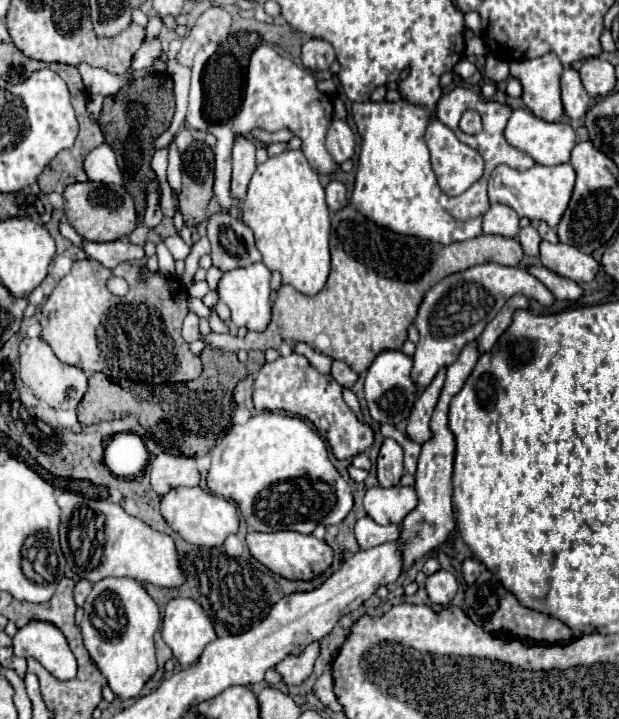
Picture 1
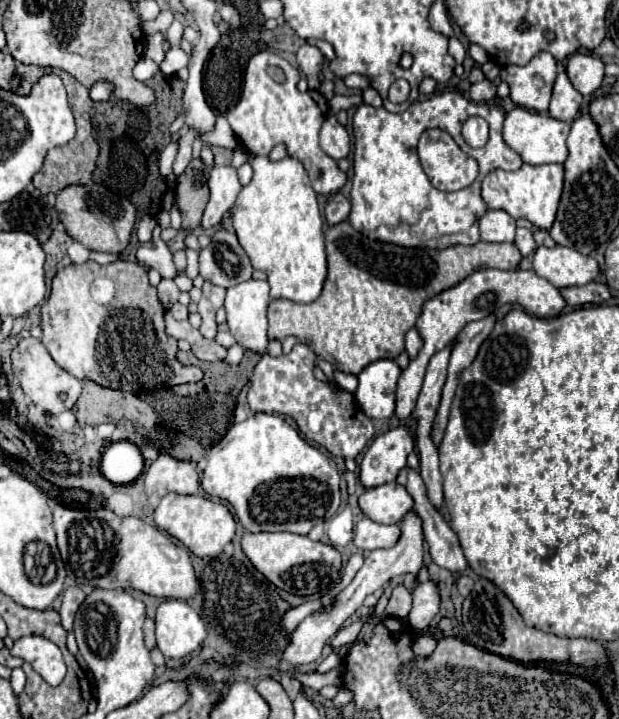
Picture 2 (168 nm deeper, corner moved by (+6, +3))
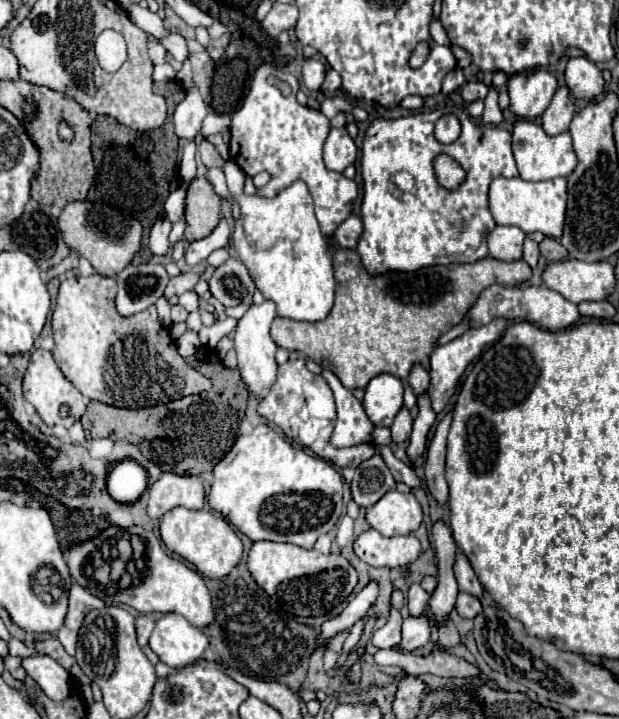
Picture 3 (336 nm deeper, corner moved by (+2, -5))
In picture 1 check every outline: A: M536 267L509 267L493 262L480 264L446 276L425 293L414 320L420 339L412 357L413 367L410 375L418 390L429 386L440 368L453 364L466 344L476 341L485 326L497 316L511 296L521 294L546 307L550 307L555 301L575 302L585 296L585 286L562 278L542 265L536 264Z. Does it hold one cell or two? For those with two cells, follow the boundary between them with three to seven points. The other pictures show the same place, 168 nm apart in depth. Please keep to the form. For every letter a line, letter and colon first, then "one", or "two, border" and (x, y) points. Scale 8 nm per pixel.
A: two, border (526, 266), (525, 268), (554, 295), (556, 300)

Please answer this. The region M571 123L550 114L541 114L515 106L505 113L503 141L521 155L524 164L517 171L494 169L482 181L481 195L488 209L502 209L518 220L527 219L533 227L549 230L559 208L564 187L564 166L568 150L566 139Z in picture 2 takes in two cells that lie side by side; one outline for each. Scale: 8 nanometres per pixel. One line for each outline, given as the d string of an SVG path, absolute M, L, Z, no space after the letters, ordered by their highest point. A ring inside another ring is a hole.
M515 106L509 113L505 113L502 137L508 147L521 155L524 163L529 165L563 164L568 157L566 139L570 130L570 122L555 119L550 117L550 114L541 114Z
M524 163L517 171L494 169L494 171L489 172L482 181L481 195L488 209L502 209L503 211L507 211L516 220L520 218L527 219L533 223L533 227L549 230L553 226L559 208L563 187L563 164L529 165L528 163Z

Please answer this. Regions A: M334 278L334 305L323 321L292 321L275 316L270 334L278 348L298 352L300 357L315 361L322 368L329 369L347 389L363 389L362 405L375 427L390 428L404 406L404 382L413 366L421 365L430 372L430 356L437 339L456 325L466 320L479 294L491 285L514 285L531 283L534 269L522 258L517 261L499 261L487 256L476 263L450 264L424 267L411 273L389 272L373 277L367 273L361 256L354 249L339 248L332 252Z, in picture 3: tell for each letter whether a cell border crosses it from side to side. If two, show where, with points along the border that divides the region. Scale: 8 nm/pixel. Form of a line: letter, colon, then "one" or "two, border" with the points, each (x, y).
A: two, border (404, 381), (389, 372), (383, 372), (377, 374), (363, 389)

